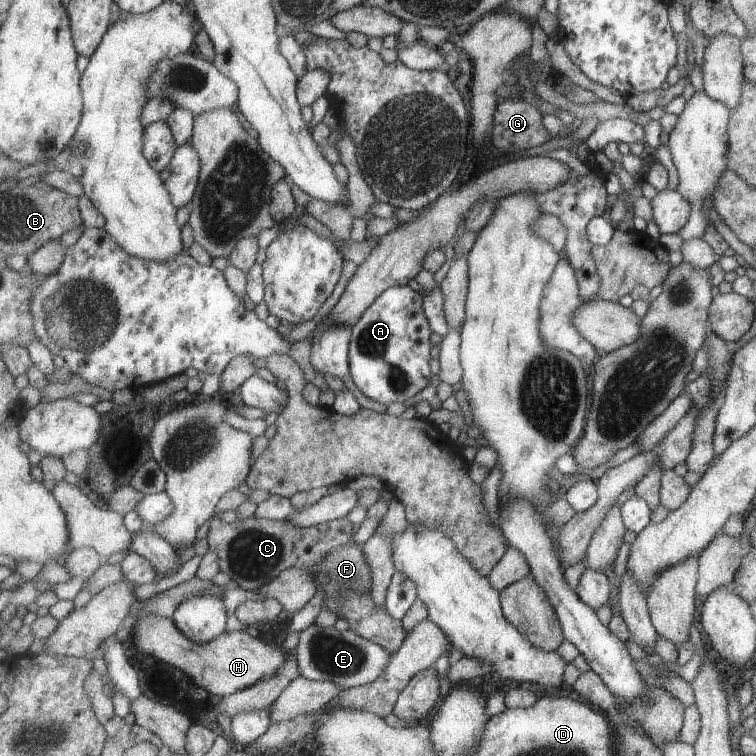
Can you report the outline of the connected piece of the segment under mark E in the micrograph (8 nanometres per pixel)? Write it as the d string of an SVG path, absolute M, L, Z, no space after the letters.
M314 624L300 632L300 639L295 648L300 663L300 673L313 682L333 682L342 689L359 685L373 684L385 674L392 654L376 642L363 638L350 628L346 631Z

